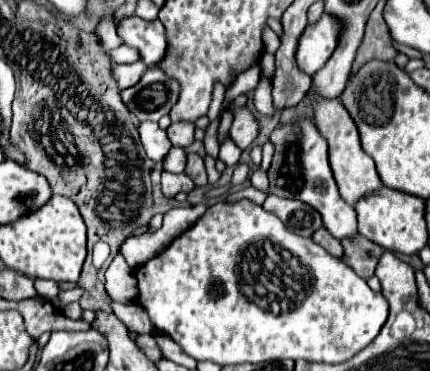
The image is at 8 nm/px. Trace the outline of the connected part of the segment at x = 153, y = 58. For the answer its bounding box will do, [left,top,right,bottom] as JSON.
[117,16,165,66]

